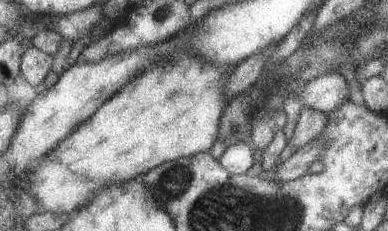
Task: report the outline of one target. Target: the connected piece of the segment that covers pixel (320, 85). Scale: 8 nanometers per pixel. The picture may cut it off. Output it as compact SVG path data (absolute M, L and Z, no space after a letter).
M327 73L308 80L300 92L301 106L318 112L331 112L349 100L348 84L336 73Z

